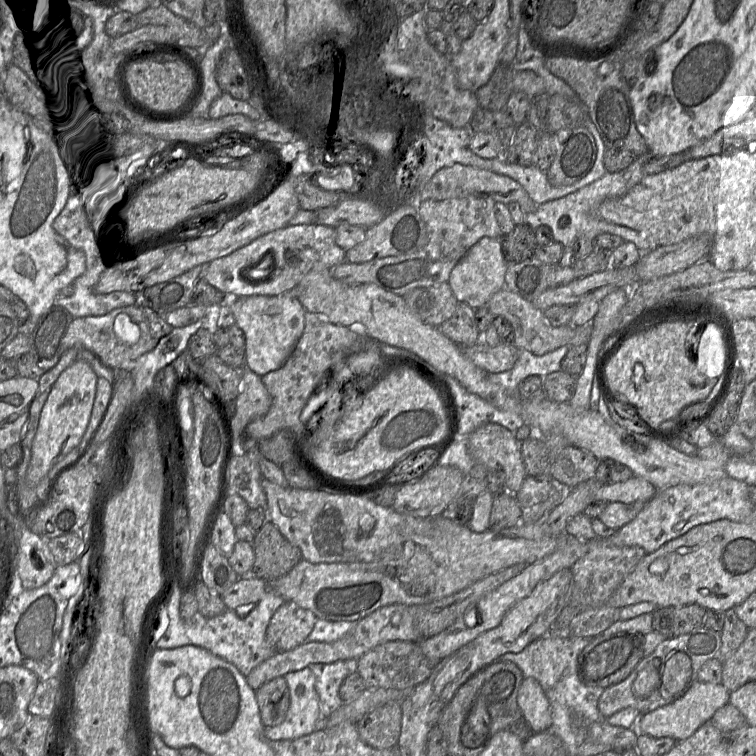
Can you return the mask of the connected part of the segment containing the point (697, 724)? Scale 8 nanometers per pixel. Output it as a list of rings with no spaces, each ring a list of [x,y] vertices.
[[[697,679],[672,703],[643,714],[638,721],[638,731],[655,738],[669,737],[676,741],[685,740],[708,723],[714,713],[728,704],[729,700],[730,692],[722,683],[711,684]]]

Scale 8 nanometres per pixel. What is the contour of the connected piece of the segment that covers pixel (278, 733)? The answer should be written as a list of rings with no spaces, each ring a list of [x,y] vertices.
[[[309,667],[284,675],[290,705],[284,722],[266,727],[265,736],[272,741],[292,740],[313,733],[321,721],[315,676]]]

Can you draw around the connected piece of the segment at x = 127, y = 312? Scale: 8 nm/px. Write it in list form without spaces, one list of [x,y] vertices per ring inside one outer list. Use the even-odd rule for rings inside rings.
[[[133,305],[114,309],[104,316],[74,318],[64,334],[64,352],[69,348],[85,348],[93,352],[102,364],[113,371],[126,369],[127,364],[135,362],[153,350],[158,342],[173,330],[174,327],[168,324],[162,315],[166,314],[159,314],[152,307]]]

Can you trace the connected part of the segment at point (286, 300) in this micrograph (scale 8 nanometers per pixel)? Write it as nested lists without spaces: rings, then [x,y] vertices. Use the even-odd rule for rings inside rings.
[[[224,293],[220,305],[232,311],[245,334],[245,368],[263,376],[281,368],[293,353],[305,327],[306,310],[294,295],[241,296]]]

